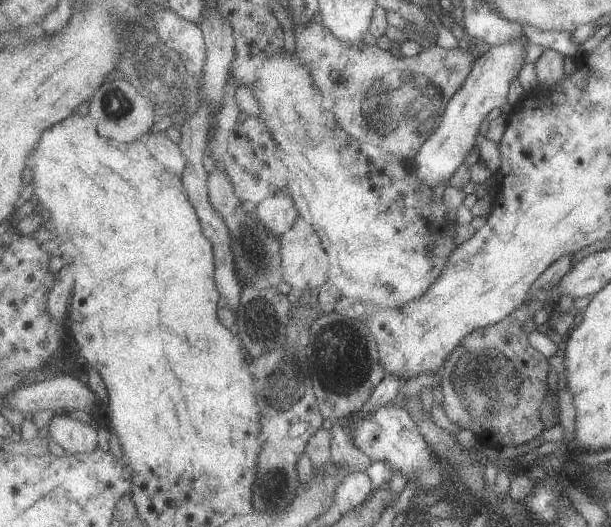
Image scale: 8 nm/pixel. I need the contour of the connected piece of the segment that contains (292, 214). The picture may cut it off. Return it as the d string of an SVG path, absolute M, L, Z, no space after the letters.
M287 187L258 204L255 215L275 237L291 231L300 220L299 210Z

